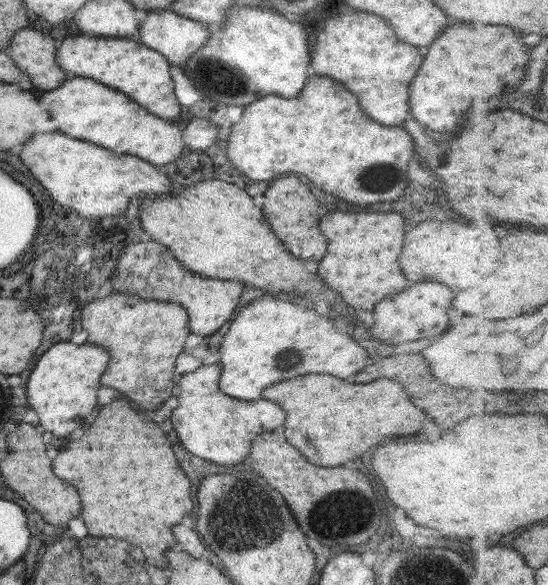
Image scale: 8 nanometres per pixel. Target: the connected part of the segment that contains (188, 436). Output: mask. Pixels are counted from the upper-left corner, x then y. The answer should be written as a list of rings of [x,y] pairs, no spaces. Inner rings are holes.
[[[216,363],[202,365],[198,370],[180,376],[180,394],[178,408],[172,412],[170,420],[174,432],[178,434],[182,446],[204,460],[214,464],[230,466],[248,456],[250,444],[255,435],[284,424],[284,412],[277,404],[259,399],[256,401],[236,400],[218,390],[220,366]]]

